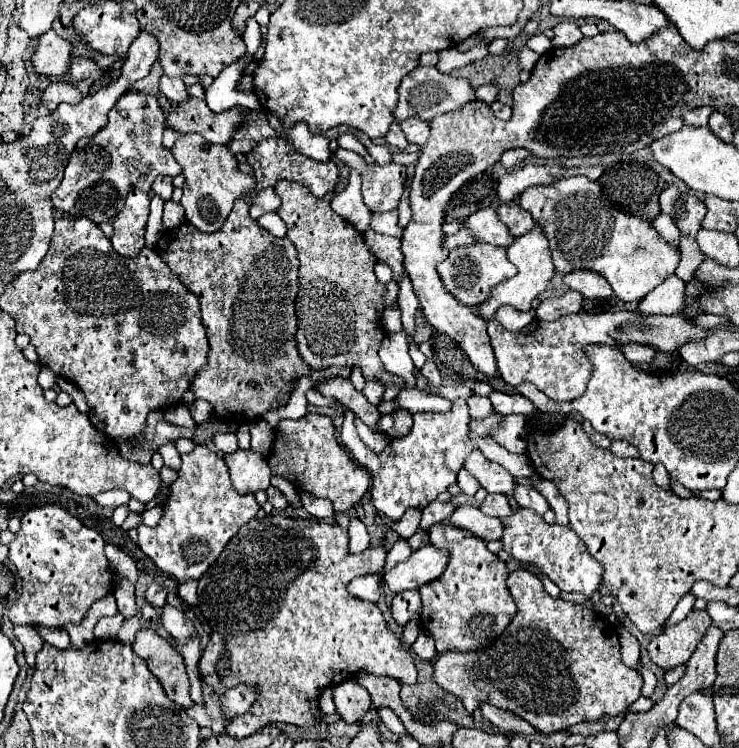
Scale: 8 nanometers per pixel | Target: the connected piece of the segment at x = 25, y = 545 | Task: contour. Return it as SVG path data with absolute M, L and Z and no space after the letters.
M43 505L31 509L21 519L21 529L17 537L9 545L9 559L17 565L17 575L21 577L21 595L17 603L9 609L9 619L13 623L23 625L43 625L43 627L61 627L65 623L79 623L89 607L105 597L111 589L113 573L109 571L109 561L103 551L103 537L95 531L85 527L79 519L67 513L59 505Z

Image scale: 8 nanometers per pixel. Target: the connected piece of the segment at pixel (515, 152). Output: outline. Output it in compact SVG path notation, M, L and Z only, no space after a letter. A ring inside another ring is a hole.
M507 149L507 151L501 155L501 163L503 163L505 167L515 167L515 165L523 163L527 155L529 155L527 149Z

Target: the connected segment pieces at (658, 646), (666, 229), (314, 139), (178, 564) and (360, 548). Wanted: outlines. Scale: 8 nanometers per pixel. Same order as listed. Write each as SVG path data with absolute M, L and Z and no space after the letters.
M691 611L679 625L665 627L647 647L651 661L655 661L663 671L685 665L709 625L711 619L705 611Z
M659 213L659 215L653 219L653 225L655 225L655 229L659 231L659 235L665 237L667 241L671 241L671 243L677 243L677 241L679 241L679 231L677 231L673 219L667 217L665 213Z
M297 123L293 129L289 129L285 133L285 137L289 137L293 141L293 147L299 153L303 153L305 157L311 157L311 159L317 159L317 161L325 161L331 155L329 139L325 135L303 135L301 137L301 123Z
M197 445L181 459L183 465L163 503L163 517L155 527L137 527L139 549L177 581L199 579L221 555L229 539L261 509L253 493L235 491L225 459L209 447Z
M351 519L349 523L349 551L351 553L363 553L369 547L369 533L361 519Z

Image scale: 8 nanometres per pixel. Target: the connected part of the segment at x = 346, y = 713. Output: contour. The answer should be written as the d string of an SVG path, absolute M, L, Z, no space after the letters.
M343 681L333 687L333 701L337 713L347 723L357 723L371 709L371 695L355 681Z

